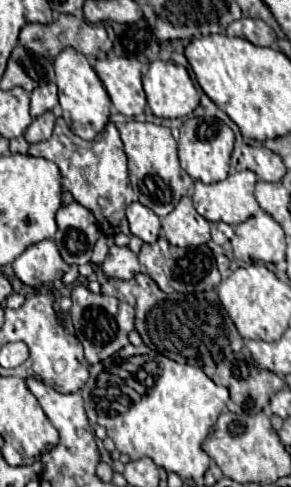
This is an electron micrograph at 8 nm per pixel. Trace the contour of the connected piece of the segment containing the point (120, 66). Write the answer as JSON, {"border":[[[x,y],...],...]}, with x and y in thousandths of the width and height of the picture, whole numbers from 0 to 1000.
{"border":[[[385,115],[323,131],[385,218],[426,238],[481,238],[502,222],[502,197],[488,185],[488,131],[454,115]]]}

